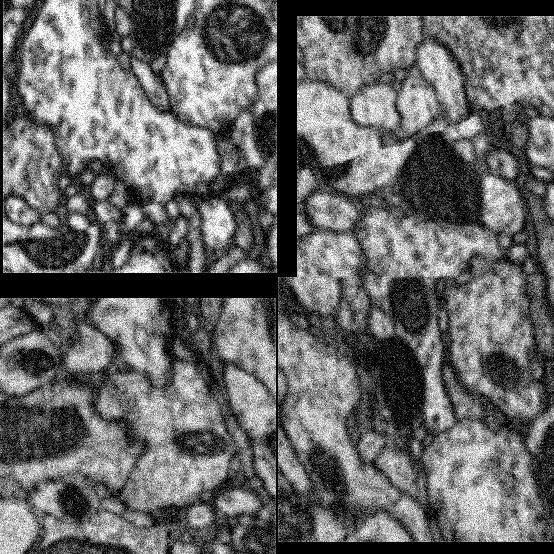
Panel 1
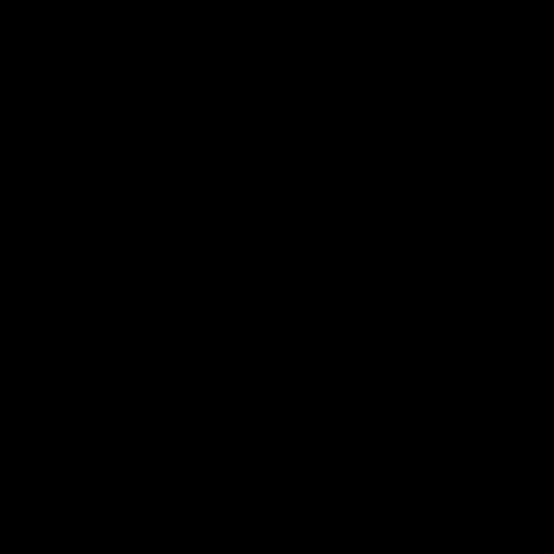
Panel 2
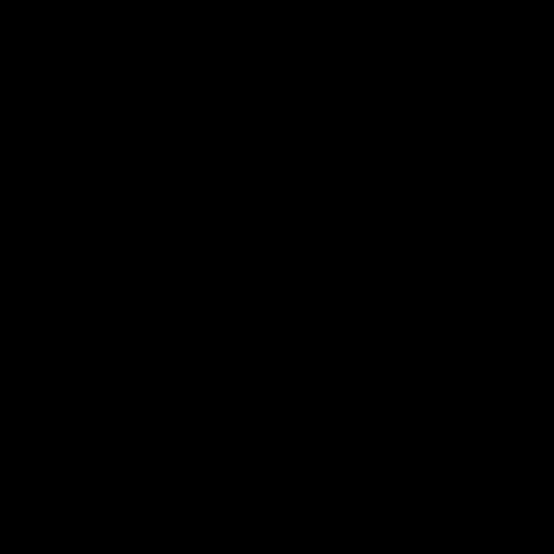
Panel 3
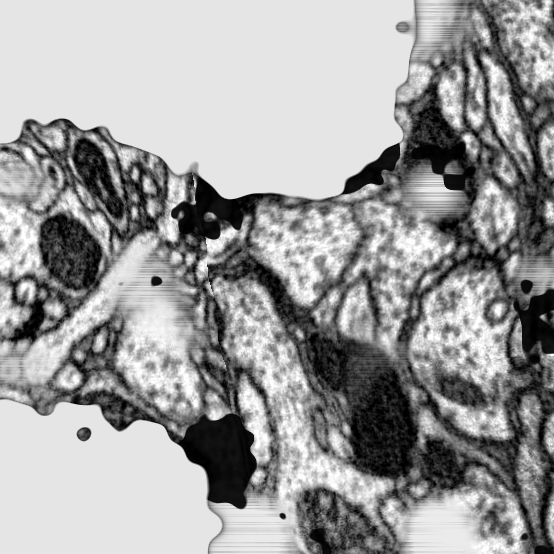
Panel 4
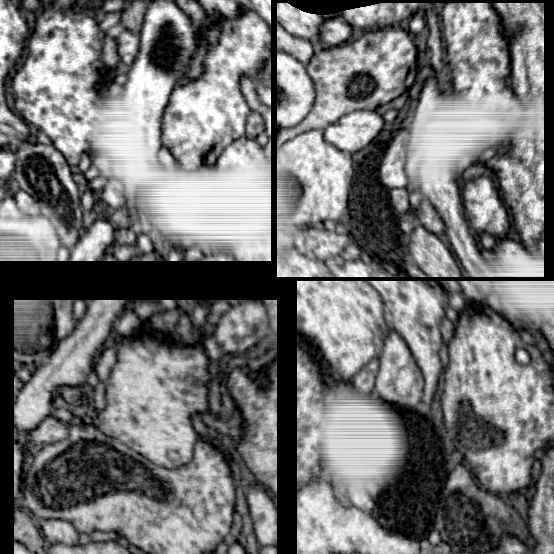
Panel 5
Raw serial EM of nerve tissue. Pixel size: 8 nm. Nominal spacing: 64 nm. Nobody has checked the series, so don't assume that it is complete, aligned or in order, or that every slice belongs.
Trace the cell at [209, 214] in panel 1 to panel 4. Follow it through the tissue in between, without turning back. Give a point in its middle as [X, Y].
[216, 247]

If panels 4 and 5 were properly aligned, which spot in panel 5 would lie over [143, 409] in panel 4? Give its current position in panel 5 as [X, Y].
[133, 455]

